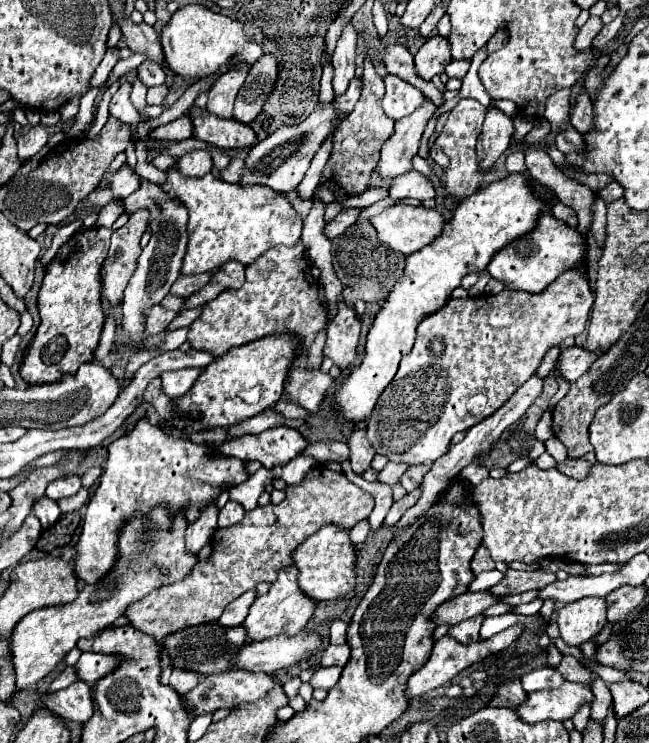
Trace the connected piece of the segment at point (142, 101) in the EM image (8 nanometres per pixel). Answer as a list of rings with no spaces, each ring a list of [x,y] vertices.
[[[136,76],[132,82],[132,90],[130,90],[130,100],[136,108],[144,108],[146,106],[146,86],[140,82],[140,78]]]

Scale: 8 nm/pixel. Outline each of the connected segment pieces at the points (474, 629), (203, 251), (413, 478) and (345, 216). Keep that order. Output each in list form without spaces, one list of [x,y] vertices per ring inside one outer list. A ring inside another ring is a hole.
[[[470,618],[470,620],[464,620],[464,622],[456,624],[456,626],[452,626],[452,628],[448,630],[448,636],[454,638],[456,642],[460,642],[460,644],[478,642],[478,640],[480,640],[478,630],[480,630],[480,626],[482,626],[482,620],[484,620],[484,618]]]
[[[172,168],[166,170],[166,180],[160,188],[168,196],[178,198],[190,214],[188,250],[182,266],[182,274],[186,276],[214,272],[220,264],[230,260],[238,260],[246,266],[272,246],[292,246],[300,240],[302,218],[282,194],[276,194],[268,186],[240,188],[238,184],[222,182],[212,174],[188,178],[182,176],[178,168]]]
[[[410,466],[410,468],[406,470],[406,474],[400,478],[400,484],[402,484],[408,492],[412,492],[412,490],[416,490],[416,488],[422,484],[424,474],[426,474],[424,466]]]
[[[348,208],[348,210],[342,210],[332,222],[326,222],[324,226],[324,234],[328,234],[328,238],[336,238],[340,236],[348,226],[352,226],[356,222],[356,216],[360,214],[358,208]]]

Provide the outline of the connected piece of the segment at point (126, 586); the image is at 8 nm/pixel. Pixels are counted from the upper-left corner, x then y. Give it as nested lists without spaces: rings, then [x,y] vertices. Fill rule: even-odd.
[[[156,506],[146,518],[136,516],[128,522],[128,526],[124,528],[124,532],[120,534],[120,560],[116,562],[116,566],[112,568],[112,572],[108,572],[104,576],[104,580],[100,584],[94,586],[84,586],[84,590],[78,592],[78,598],[74,602],[68,604],[60,604],[60,606],[44,606],[40,610],[34,610],[32,614],[26,614],[12,630],[12,664],[14,670],[18,674],[18,688],[30,688],[32,684],[36,684],[38,680],[42,680],[44,676],[48,676],[56,664],[66,656],[66,652],[70,652],[78,638],[92,638],[98,632],[102,632],[104,628],[108,628],[116,618],[124,616],[124,610],[140,600],[146,592],[152,592],[164,584],[170,582],[178,582],[182,578],[186,578],[192,570],[192,566],[198,562],[198,558],[194,554],[188,554],[184,548],[184,532],[186,532],[186,522],[180,514],[176,514],[174,518],[170,518],[168,510],[164,506]],[[160,568],[168,570],[168,576],[160,574]]]

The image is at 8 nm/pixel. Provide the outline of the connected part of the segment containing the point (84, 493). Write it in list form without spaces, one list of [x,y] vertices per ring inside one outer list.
[[[81,488],[78,493],[69,498],[62,498],[57,503],[61,512],[66,514],[73,511],[78,511],[90,498],[89,490]]]

